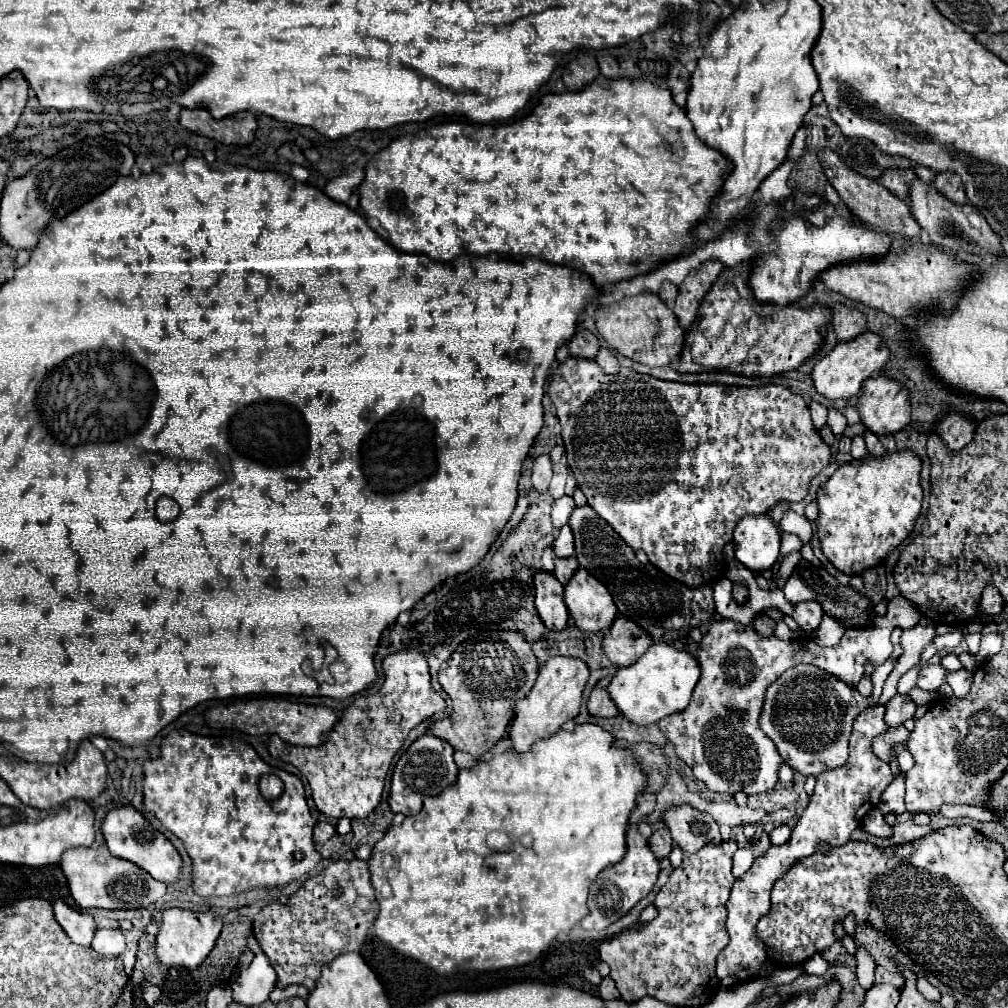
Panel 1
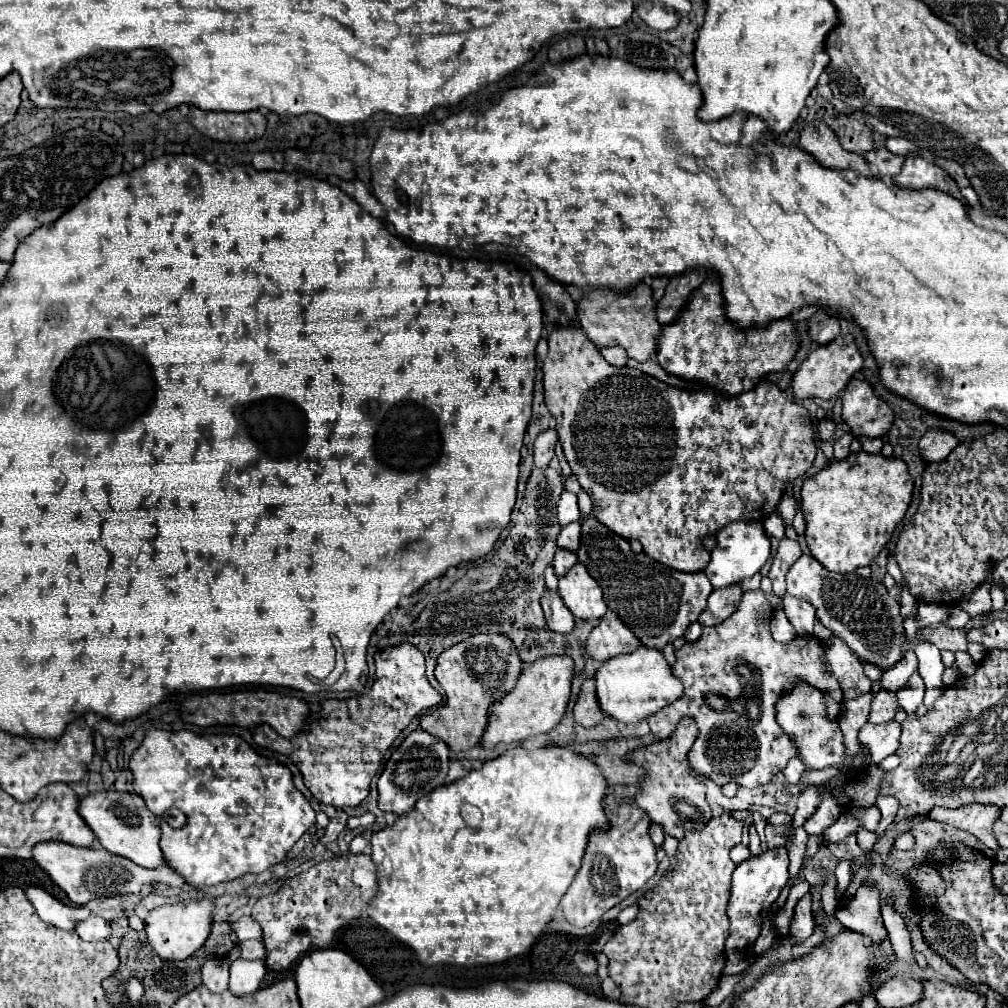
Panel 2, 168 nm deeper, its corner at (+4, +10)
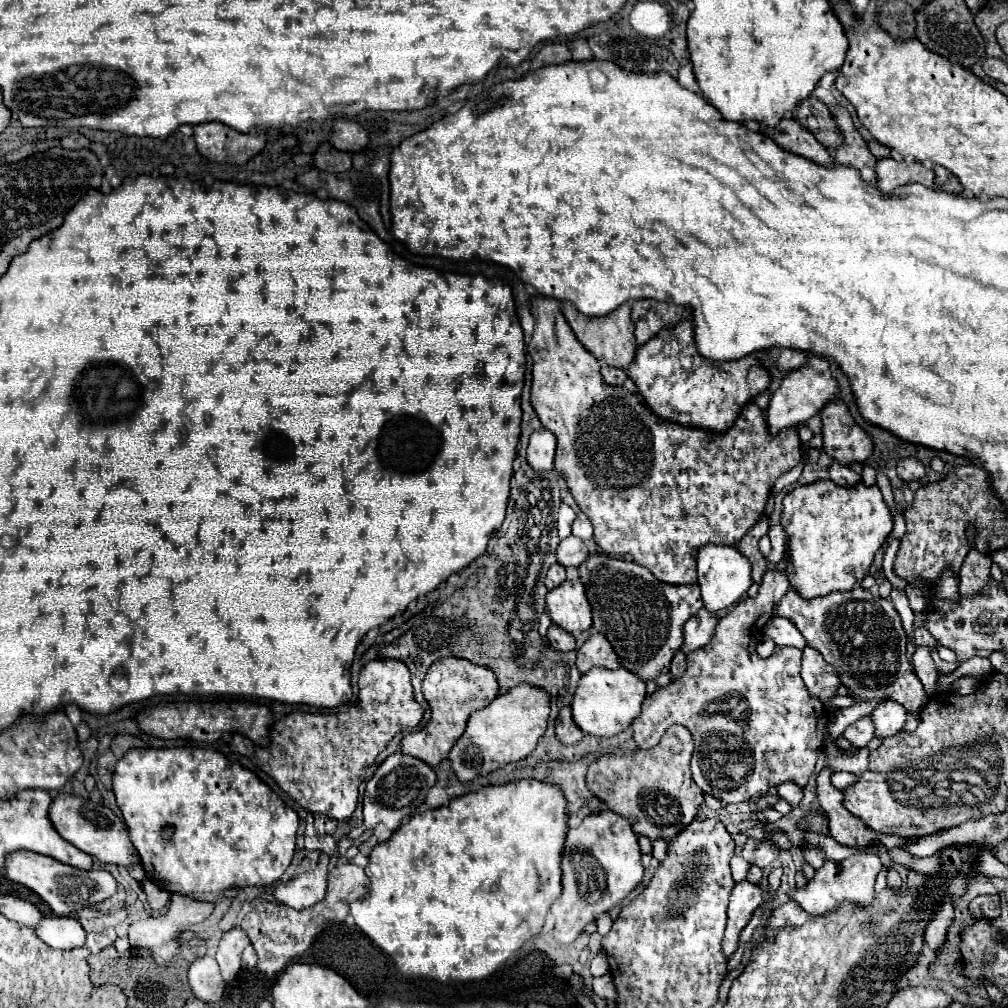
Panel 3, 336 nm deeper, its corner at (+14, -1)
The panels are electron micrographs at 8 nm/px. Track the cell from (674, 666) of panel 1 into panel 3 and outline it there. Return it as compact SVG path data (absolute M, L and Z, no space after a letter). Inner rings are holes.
M592 668L590 672L582 674L578 688L572 696L572 720L584 734L616 736L622 730L626 730L632 724L632 720L640 714L644 698L646 684L638 676L632 676L632 672L628 672L626 668Z

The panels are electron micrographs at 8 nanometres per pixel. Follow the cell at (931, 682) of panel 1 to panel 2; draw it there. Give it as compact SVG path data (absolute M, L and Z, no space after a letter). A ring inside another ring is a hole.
M918 671L908 679L908 685L898 691L898 699L900 699L902 709L908 715L912 715L918 709L918 705L924 699L924 681L922 681L922 677L920 677Z

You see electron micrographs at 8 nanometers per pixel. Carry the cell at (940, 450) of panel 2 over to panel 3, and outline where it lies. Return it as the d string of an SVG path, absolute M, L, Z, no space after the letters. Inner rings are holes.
M904 458L898 462L896 466L898 470L898 476L902 478L902 482L912 482L912 480L920 480L924 476L924 466L918 464L916 458Z

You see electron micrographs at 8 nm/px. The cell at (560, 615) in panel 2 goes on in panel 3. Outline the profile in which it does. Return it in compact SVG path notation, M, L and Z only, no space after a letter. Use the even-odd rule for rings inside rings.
M554 624L548 628L548 640L550 640L550 646L560 650L560 652L570 652L576 648L576 640L572 634L564 632L562 628L556 628Z

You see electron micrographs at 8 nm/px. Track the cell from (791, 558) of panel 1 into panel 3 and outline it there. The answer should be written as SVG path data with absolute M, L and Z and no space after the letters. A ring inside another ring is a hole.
M768 570L762 576L758 596L738 602L732 612L720 618L710 642L688 654L688 668L684 676L676 682L670 682L666 688L656 688L656 692L644 700L640 716L636 716L632 722L634 742L640 750L654 748L672 724L684 726L694 738L694 782L702 792L726 804L738 804L764 796L770 788L776 788L784 782L794 782L796 786L804 788L814 772L818 754L822 752L820 746L824 740L824 730L818 728L820 720L816 716L820 702L810 696L806 684L802 682L800 650L776 648L770 658L760 658L754 648L754 642L758 642L759 635L763 634L766 624L774 616L776 602L784 596L784 592L788 592L788 588L790 584L786 580L786 572Z

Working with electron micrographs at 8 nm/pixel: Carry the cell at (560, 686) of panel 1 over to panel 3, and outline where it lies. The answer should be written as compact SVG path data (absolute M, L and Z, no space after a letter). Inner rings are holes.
M524 684L520 688L496 696L486 708L476 710L468 718L464 734L448 754L458 782L472 782L478 776L488 776L510 762L526 758L536 748L538 738L546 730L548 712L548 692L540 692L540 688L524 688Z

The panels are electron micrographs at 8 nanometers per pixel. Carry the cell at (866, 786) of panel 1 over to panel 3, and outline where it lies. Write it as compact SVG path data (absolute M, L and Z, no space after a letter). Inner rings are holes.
M748 880L738 882L732 890L730 896L730 906L728 906L728 924L722 940L722 952L726 958L730 958L736 948L738 948L738 938L744 926L750 922L754 910L762 902L762 890L756 884L750 884Z

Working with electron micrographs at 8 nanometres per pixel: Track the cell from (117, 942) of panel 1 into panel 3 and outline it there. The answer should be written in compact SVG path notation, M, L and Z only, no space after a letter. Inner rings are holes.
M44 916L36 926L34 926L36 936L48 944L50 948L60 948L60 950L70 950L70 948L80 948L84 946L86 932L80 926L76 918L66 918L66 916Z

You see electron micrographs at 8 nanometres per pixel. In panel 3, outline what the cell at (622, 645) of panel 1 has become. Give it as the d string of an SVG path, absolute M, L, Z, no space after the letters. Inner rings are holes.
M592 634L582 648L578 650L578 658L576 658L576 668L584 674L590 668L608 668L608 670L616 670L620 668L620 662L616 660L616 654L612 652L612 646L608 644L608 640L602 634Z

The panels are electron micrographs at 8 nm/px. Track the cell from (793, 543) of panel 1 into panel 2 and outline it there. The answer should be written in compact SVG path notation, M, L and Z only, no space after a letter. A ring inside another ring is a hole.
M772 513L766 521L764 521L764 529L770 537L776 537L776 539L782 539L784 537L784 521L780 519L778 513Z

